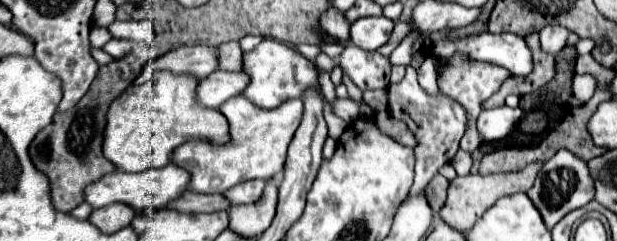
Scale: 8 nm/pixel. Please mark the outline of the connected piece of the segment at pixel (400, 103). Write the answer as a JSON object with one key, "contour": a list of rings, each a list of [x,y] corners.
{"contour":[[[407,69],[407,75],[401,83],[389,85],[389,113],[395,119],[401,119],[409,125],[413,135],[417,137],[419,145],[415,147],[415,183],[411,193],[419,193],[437,173],[439,169],[453,159],[453,155],[459,149],[459,139],[465,133],[465,111],[461,105],[439,93],[437,97],[427,95],[419,83],[417,83],[417,73],[413,69]]]}

